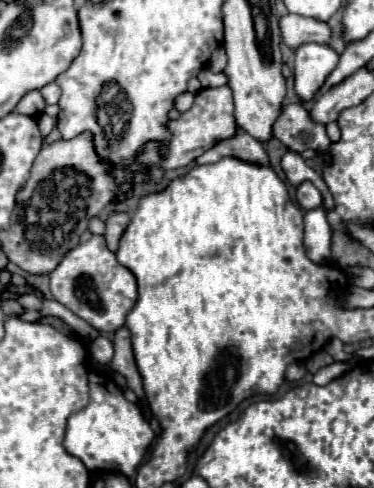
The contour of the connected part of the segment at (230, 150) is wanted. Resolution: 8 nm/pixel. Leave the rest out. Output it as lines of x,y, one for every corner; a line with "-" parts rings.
238,128
238,134
232,140
224,140
222,144
216,144
216,148
204,152
196,164
214,164
222,158
238,158
242,162
250,162
250,164
260,164
260,166
270,166
270,158
266,154
266,150
262,148
262,144
258,140
254,140
248,132
244,132
242,128

